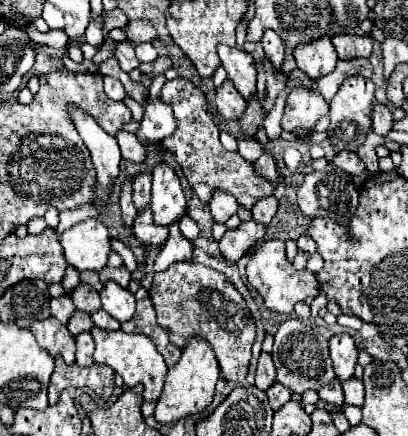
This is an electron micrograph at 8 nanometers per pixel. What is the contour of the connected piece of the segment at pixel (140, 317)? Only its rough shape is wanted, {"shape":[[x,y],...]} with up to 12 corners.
{"shape":[[149,296],[137,300],[135,316],[121,330],[149,336],[167,366],[181,350],[157,324]]}

